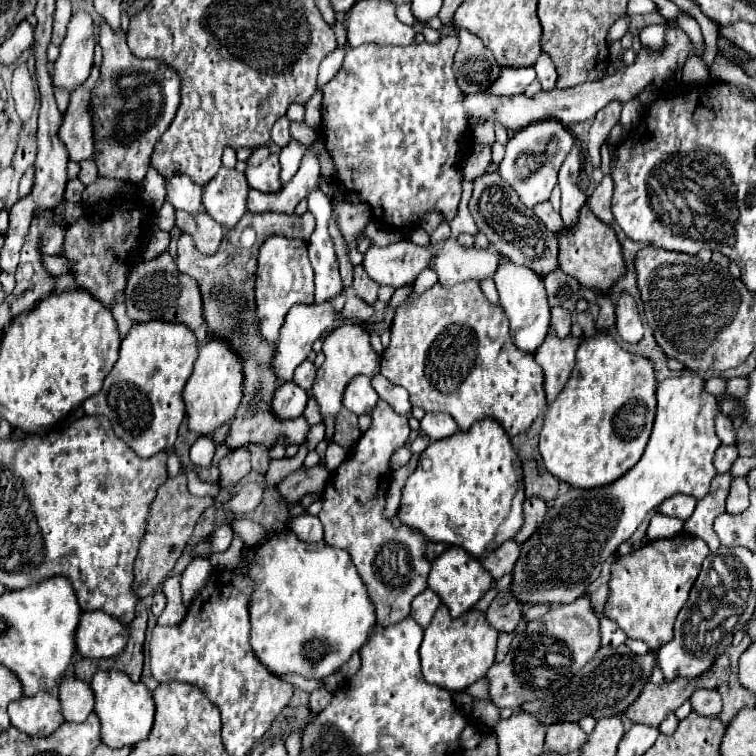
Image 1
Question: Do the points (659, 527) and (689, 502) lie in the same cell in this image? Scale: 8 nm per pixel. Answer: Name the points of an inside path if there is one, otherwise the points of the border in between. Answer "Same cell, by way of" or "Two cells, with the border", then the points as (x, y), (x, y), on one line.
Two cells, with the border (658, 512), (662, 513), (663, 515), (673, 516), (682, 519), (684, 522)

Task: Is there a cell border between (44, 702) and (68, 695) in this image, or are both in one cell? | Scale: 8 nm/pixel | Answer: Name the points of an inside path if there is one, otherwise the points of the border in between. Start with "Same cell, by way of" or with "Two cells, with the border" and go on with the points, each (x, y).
Two cells, with the border (56, 693), (60, 701), (61, 713), (65, 718), (65, 722)

